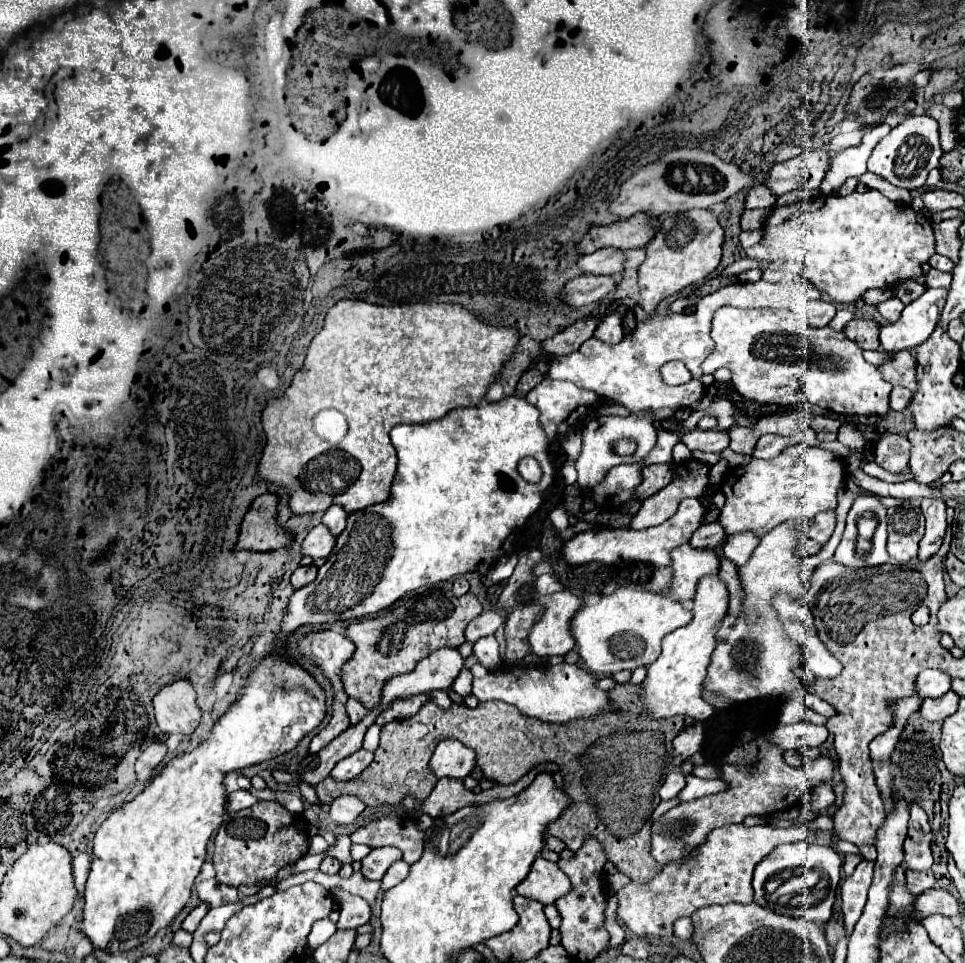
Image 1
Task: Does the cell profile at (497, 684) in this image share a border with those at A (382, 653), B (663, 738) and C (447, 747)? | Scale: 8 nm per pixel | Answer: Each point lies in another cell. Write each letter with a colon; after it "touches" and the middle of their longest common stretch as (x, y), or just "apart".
A: apart
B: touches (550, 721)
C: apart

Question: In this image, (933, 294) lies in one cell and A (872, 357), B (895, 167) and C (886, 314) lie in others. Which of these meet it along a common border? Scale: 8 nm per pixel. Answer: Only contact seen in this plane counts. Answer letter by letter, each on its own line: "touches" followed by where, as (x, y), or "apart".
A: touches (885, 350)
B: apart
C: touches (896, 319)

